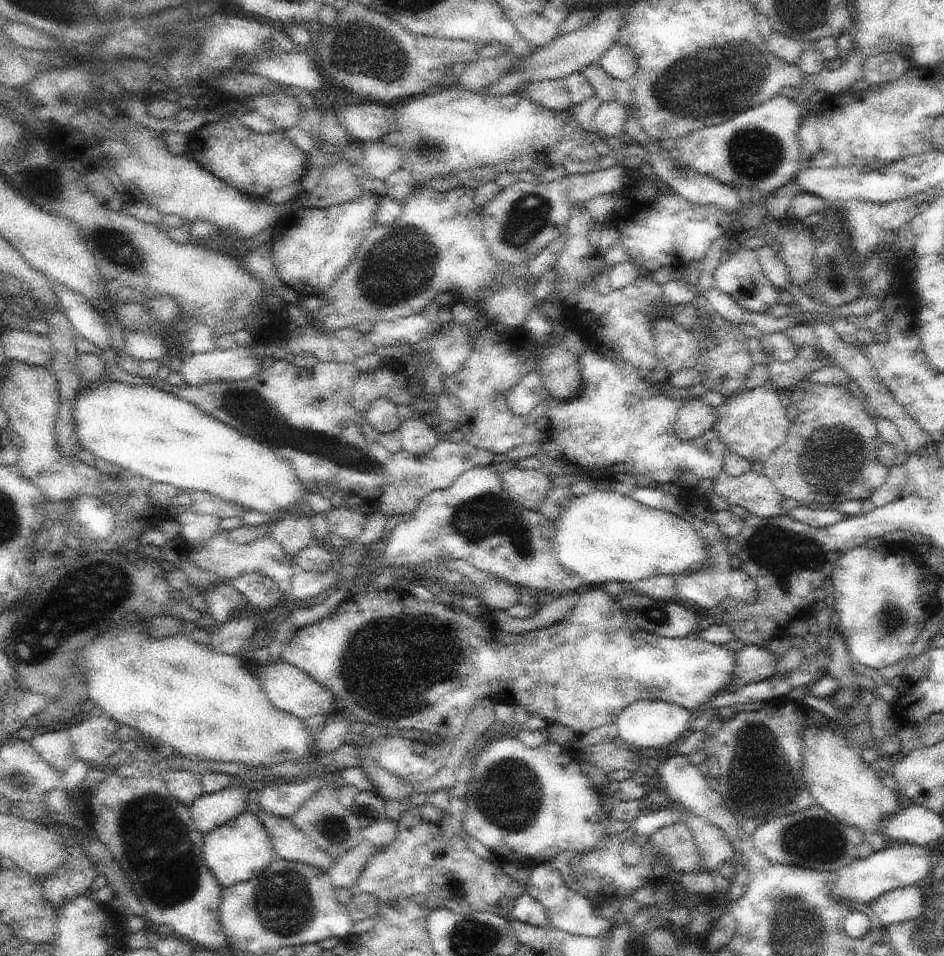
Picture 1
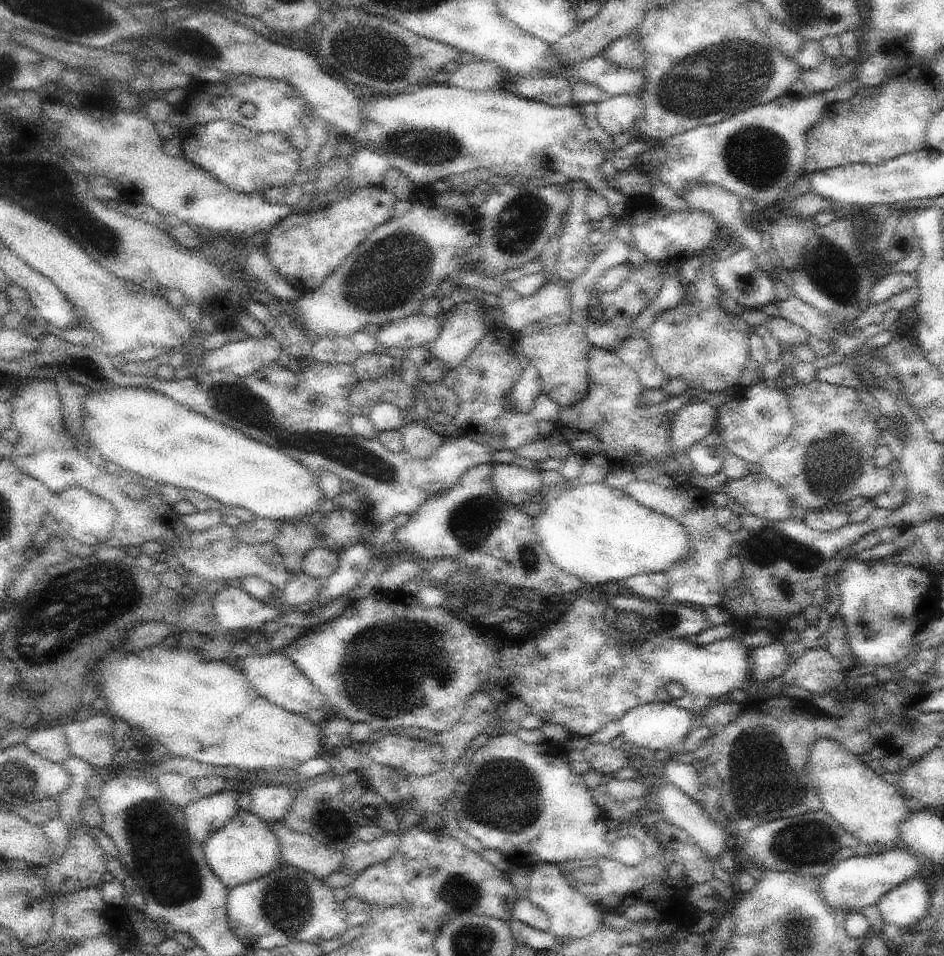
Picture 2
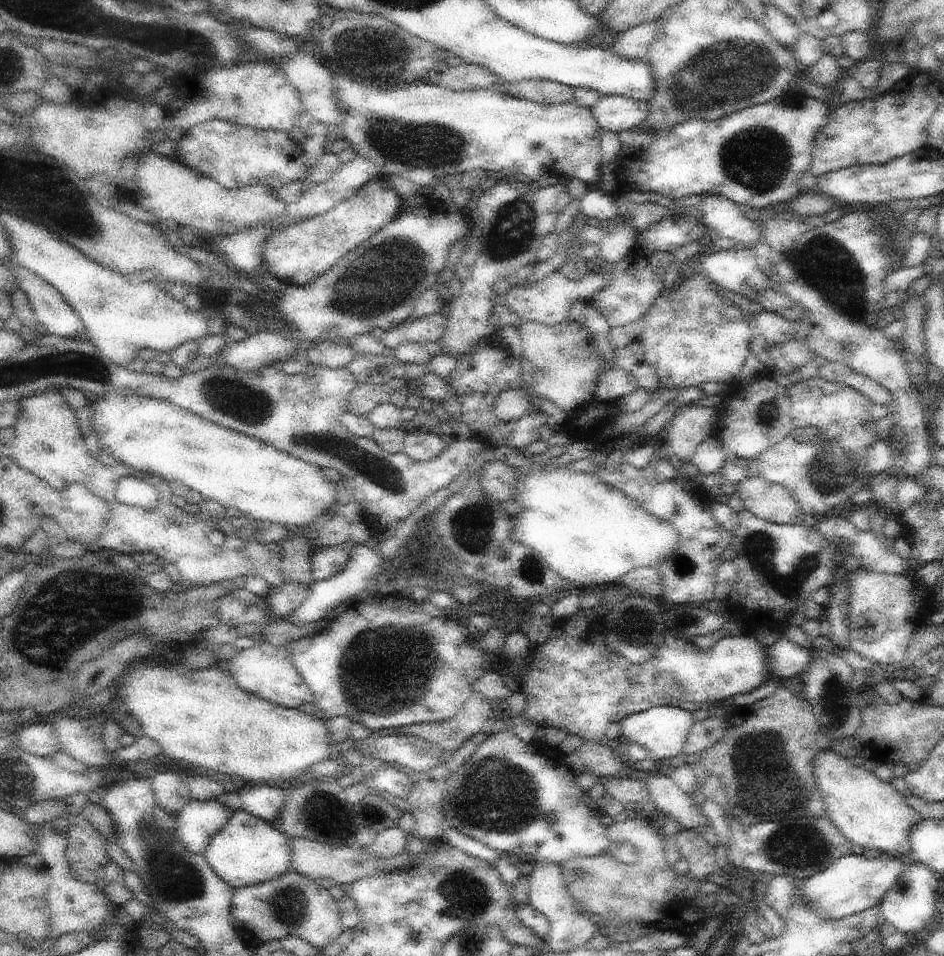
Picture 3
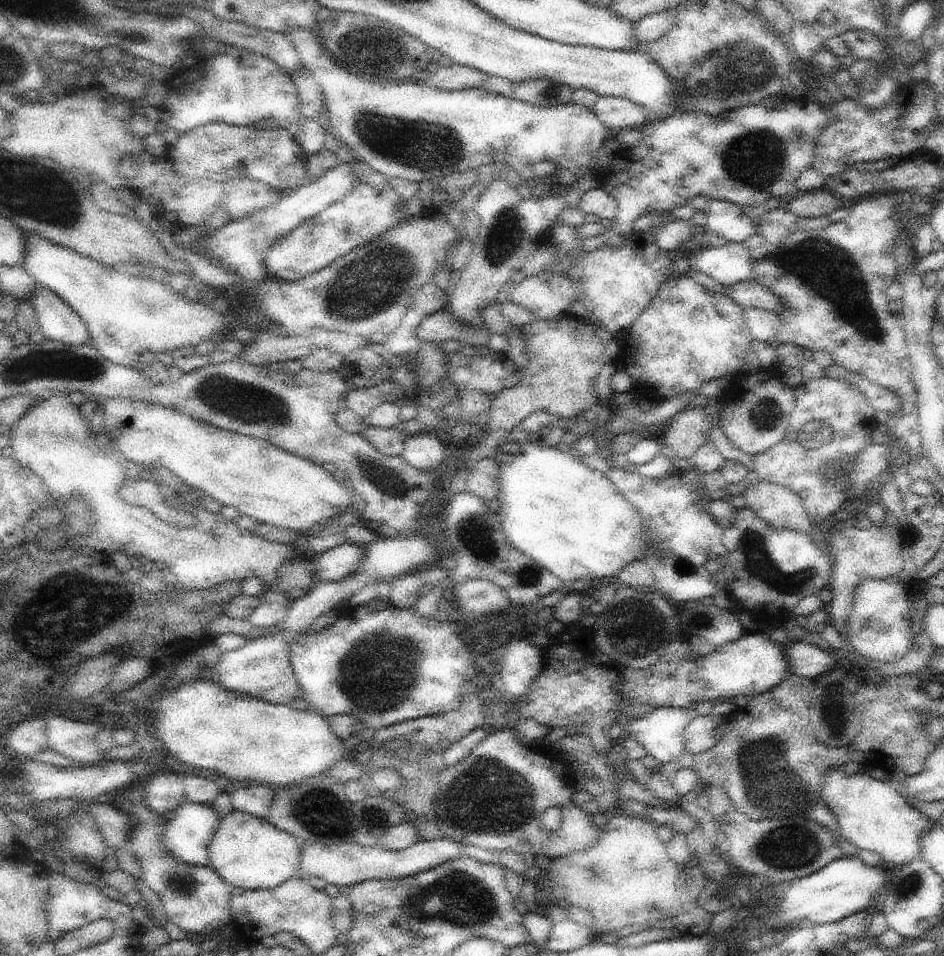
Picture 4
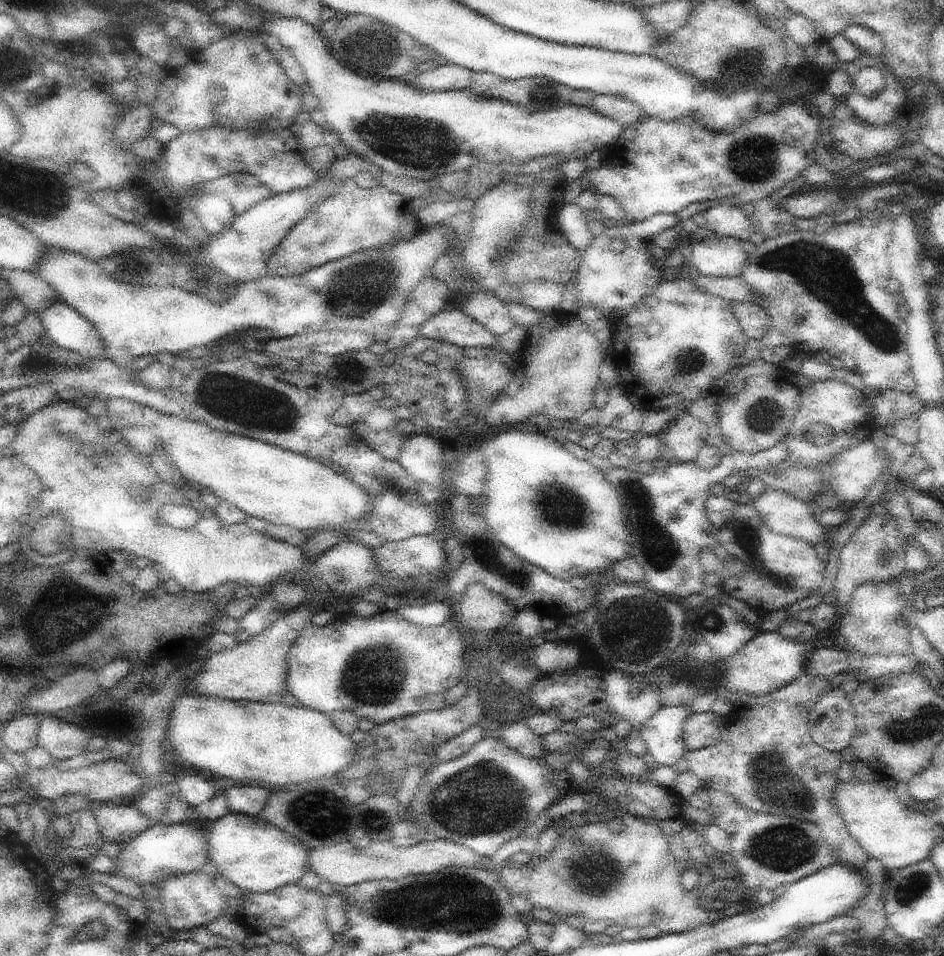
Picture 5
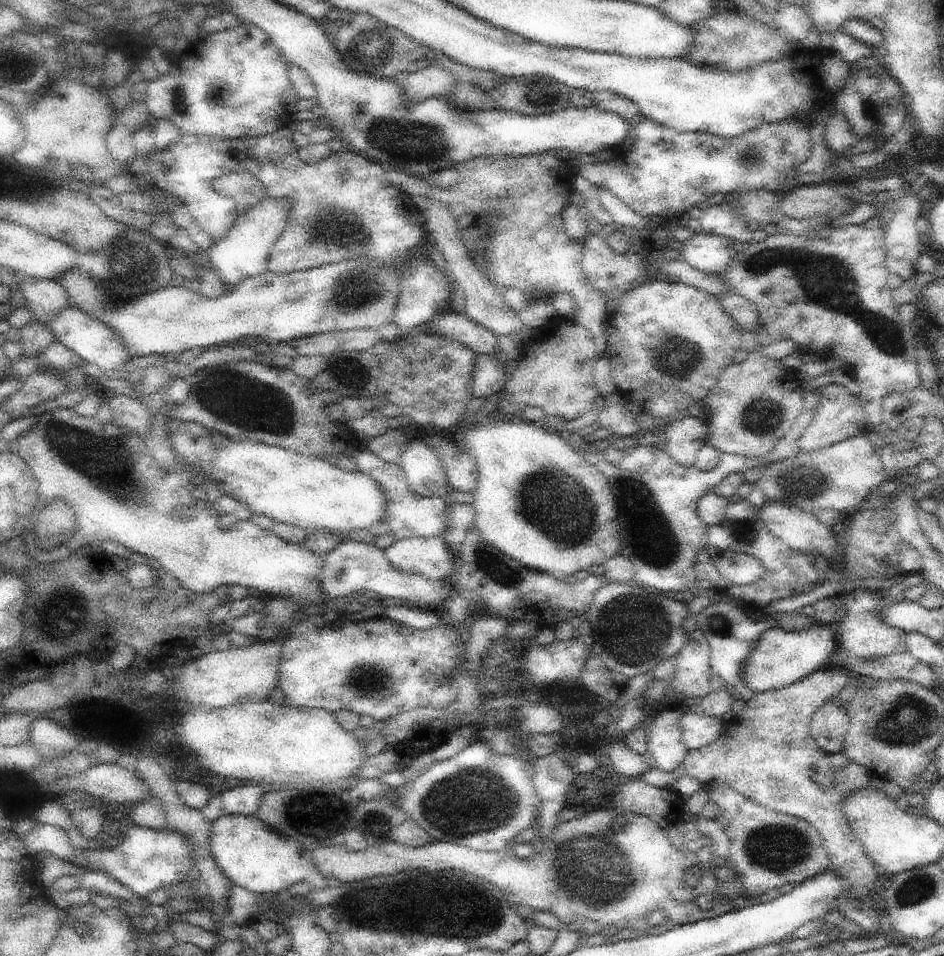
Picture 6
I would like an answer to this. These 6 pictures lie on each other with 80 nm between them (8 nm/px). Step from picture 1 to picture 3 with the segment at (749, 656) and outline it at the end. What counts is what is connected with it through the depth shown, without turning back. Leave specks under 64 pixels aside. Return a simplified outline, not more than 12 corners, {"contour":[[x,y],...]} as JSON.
{"contour":[[785,638],[767,647],[768,674],[788,679],[810,662],[809,649]]}

